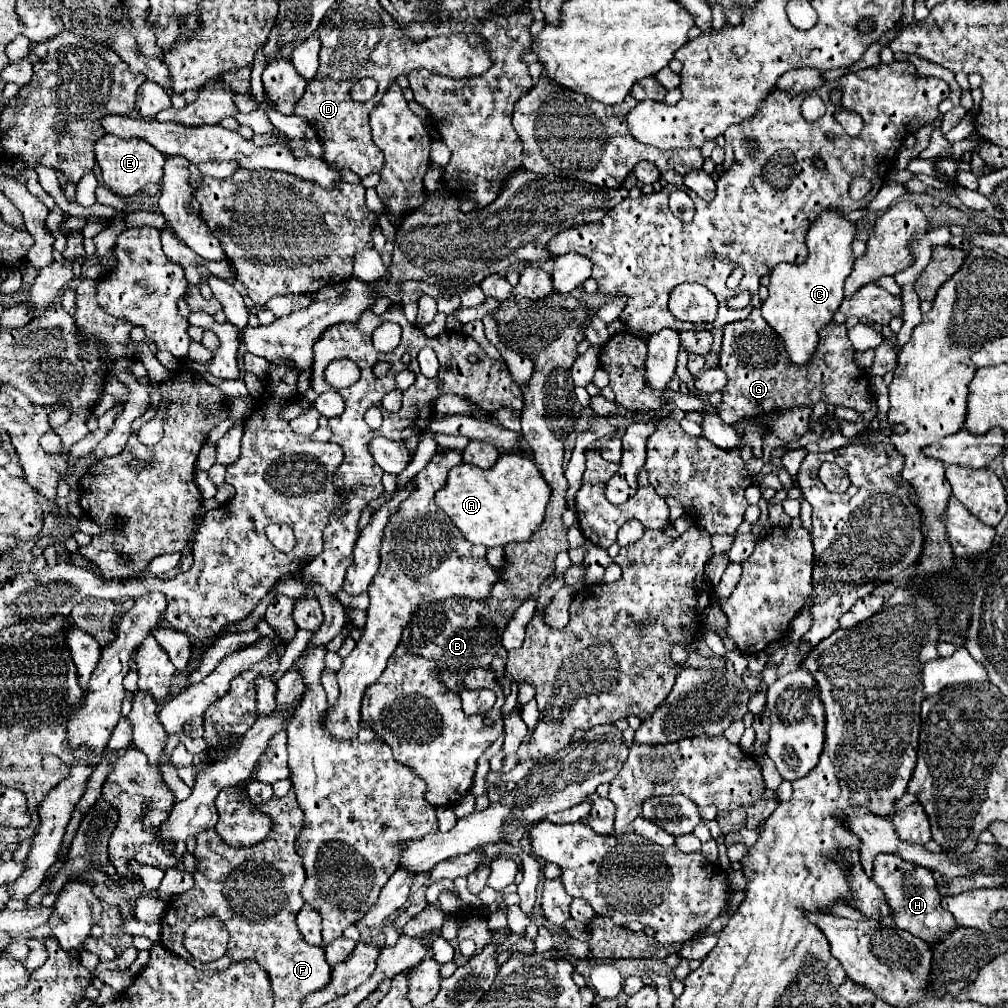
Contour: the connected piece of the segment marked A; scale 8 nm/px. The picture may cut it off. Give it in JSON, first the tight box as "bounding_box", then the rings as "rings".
{"bounding_box":[434,452,550,548],"rings":[[[504,452],[492,468],[474,468],[462,462],[448,472],[444,488],[434,496],[436,504],[452,518],[462,536],[486,548],[522,542],[532,536],[544,518],[544,508],[550,498],[550,486],[542,478],[532,460],[518,452]]]}

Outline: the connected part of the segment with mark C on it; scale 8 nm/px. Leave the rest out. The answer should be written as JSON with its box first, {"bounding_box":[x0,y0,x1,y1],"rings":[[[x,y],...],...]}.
{"bounding_box":[762,212,854,364],"rings":[[[822,212],[806,234],[808,258],[802,264],[778,264],[770,274],[770,296],[762,302],[762,318],[784,342],[786,354],[794,364],[808,364],[820,342],[818,330],[832,322],[834,312],[844,298],[844,280],[852,272],[852,240],[854,222],[838,212]]]}

